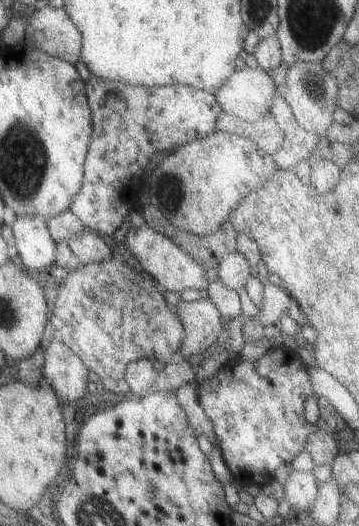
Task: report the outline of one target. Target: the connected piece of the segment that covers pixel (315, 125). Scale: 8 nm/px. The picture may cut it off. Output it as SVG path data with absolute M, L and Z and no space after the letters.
M296 62L296 64L292 64L290 68L287 68L286 78L281 89L284 102L290 108L296 124L306 132L322 136L333 123L332 112L337 105L338 91L334 78L322 68L322 63Z

